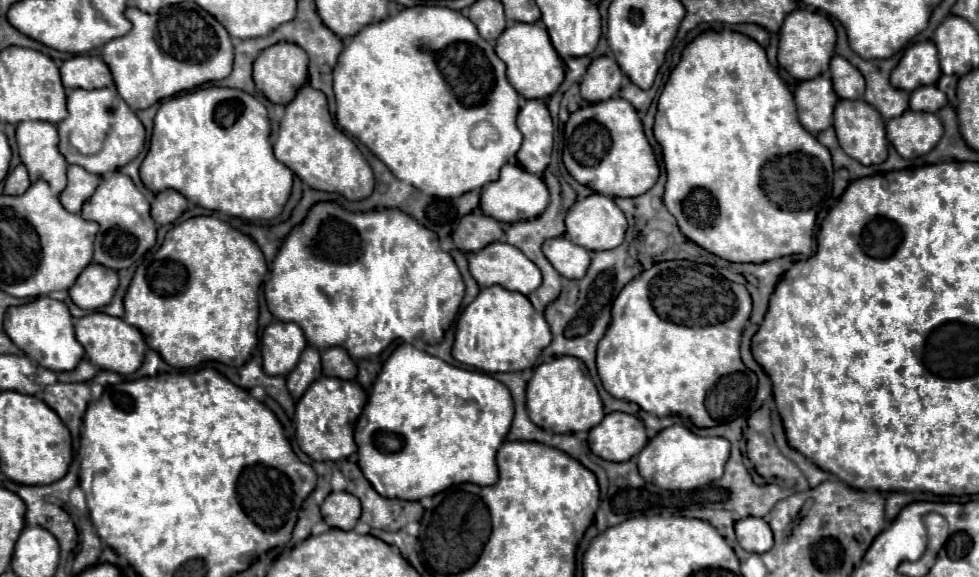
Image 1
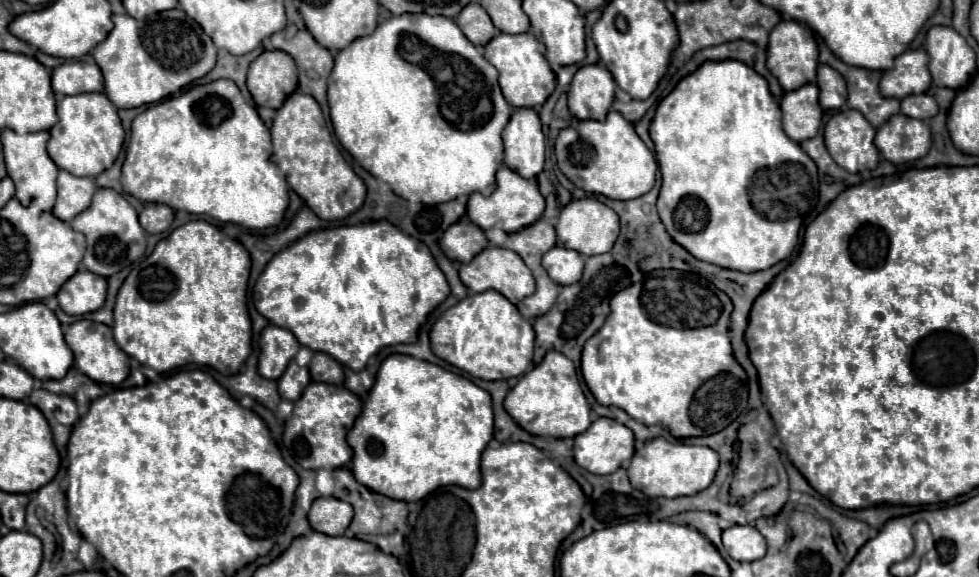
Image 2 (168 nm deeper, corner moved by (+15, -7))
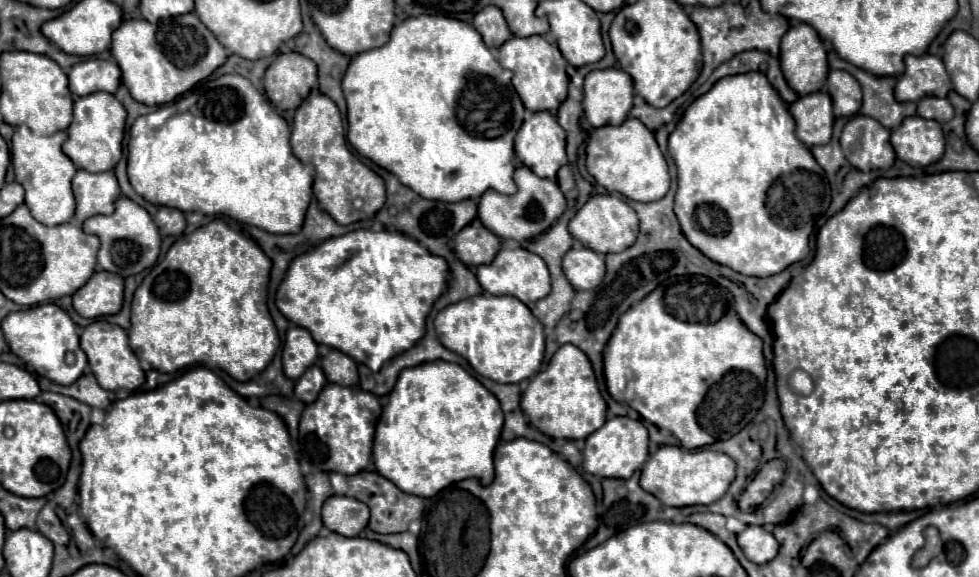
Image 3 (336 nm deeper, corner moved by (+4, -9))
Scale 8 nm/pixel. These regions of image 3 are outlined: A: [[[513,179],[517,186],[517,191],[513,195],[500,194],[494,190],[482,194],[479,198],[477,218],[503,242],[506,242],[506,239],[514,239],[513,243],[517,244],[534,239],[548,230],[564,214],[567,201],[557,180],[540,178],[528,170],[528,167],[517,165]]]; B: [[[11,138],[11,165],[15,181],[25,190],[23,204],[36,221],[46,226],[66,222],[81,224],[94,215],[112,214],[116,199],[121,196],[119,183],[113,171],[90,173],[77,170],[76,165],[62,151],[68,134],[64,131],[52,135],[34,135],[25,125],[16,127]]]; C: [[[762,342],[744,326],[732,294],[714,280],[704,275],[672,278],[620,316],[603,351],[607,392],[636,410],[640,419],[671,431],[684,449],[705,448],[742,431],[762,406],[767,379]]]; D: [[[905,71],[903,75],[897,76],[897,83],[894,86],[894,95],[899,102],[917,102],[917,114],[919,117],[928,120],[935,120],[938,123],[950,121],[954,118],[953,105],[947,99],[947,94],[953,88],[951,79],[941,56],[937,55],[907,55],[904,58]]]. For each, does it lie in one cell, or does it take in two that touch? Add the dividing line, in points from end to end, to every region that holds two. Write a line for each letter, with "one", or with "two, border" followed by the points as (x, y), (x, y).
A: one
B: two, border (77, 170), (70, 182), (75, 200), (72, 220)
C: one
D: two, border (946, 98), (929, 95), (924, 96), (917, 102)

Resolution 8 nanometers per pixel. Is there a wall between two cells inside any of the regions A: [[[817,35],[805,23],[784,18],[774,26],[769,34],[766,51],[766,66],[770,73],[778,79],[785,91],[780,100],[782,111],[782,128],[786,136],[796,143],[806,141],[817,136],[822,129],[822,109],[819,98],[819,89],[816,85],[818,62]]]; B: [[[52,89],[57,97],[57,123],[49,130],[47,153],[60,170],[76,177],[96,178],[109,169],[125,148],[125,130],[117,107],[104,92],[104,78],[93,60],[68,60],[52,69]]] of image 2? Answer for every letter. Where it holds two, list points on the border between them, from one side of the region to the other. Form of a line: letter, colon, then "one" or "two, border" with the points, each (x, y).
A: two, border (815, 84), (808, 82), (798, 88), (785, 92)
B: two, border (103, 92), (89, 91), (72, 95), (58, 95)

